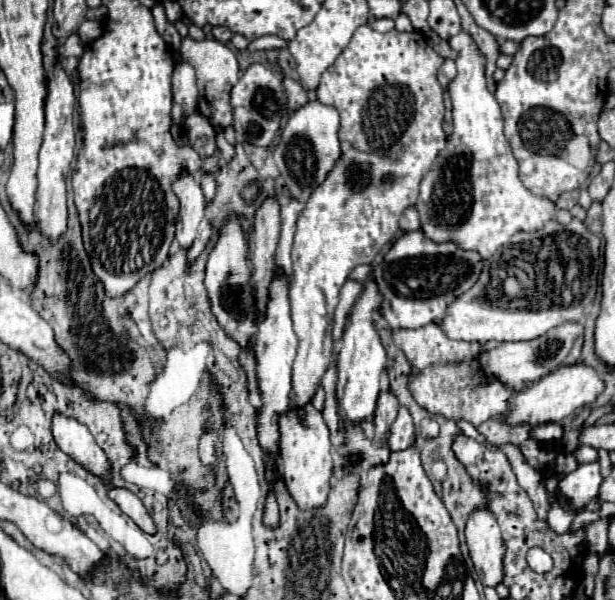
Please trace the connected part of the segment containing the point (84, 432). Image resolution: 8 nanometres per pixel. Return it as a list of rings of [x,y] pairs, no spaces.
[[[57,414],[53,418],[51,430],[53,430],[53,438],[55,438],[57,446],[65,454],[69,454],[75,462],[85,466],[89,472],[101,476],[105,480],[105,484],[109,486],[109,480],[107,480],[109,460],[107,460],[105,452],[95,444],[87,426],[79,424],[73,418]]]

